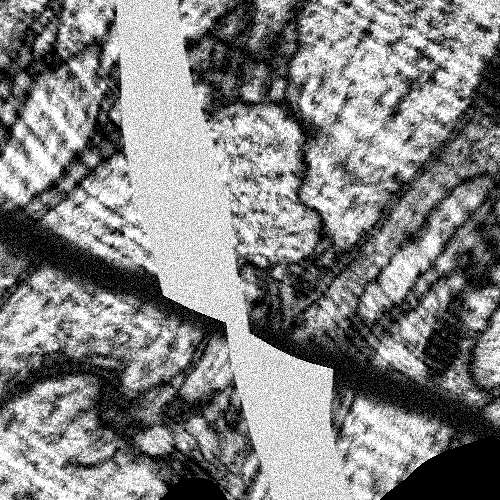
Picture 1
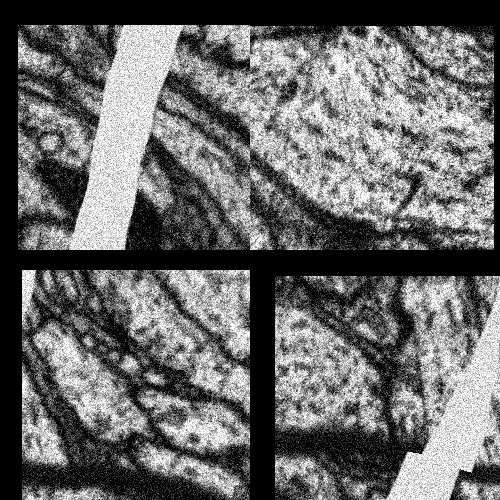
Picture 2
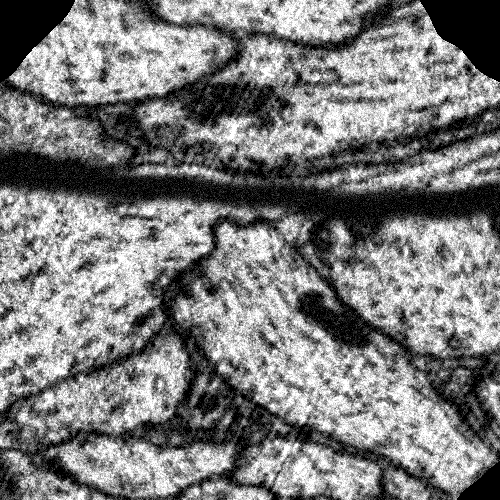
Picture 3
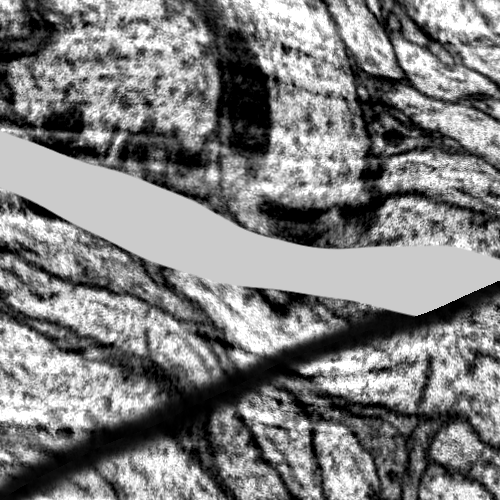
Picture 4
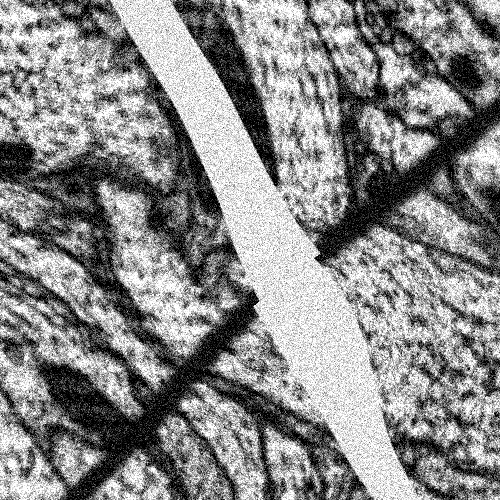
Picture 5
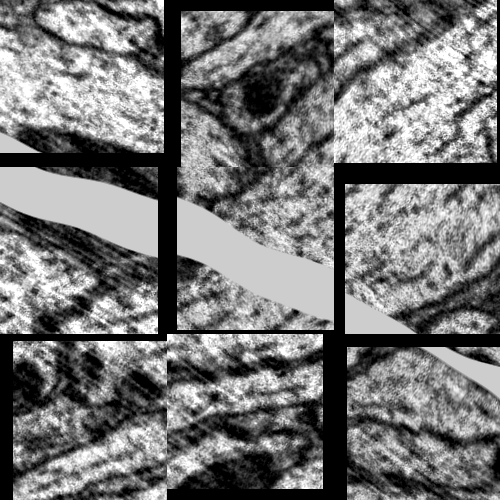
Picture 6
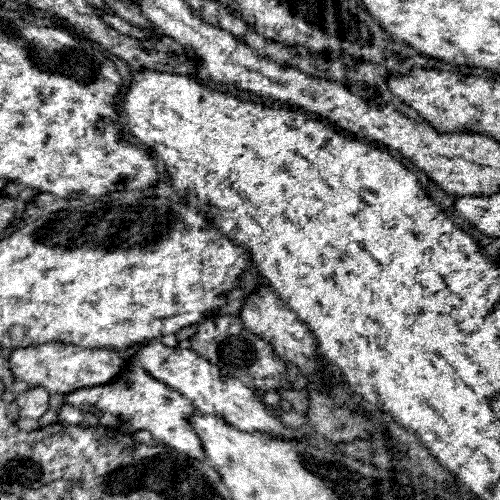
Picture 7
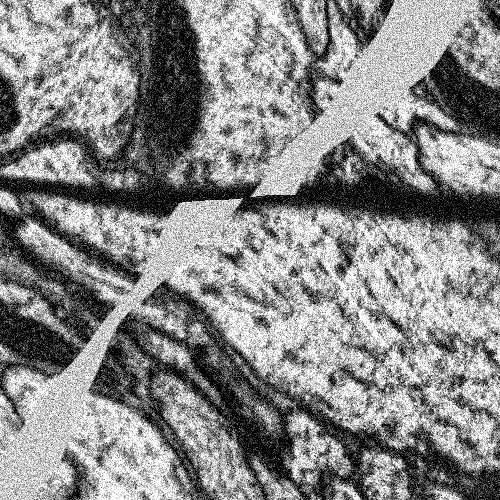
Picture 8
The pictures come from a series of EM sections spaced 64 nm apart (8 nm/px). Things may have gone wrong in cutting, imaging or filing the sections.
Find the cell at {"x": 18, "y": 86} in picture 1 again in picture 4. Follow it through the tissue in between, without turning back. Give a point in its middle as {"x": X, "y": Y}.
{"x": 410, "y": 31}

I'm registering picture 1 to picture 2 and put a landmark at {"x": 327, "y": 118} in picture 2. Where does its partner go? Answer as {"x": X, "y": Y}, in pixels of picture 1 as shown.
{"x": 375, "y": 118}

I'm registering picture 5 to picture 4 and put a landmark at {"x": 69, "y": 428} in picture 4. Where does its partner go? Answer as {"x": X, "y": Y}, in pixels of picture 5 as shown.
{"x": 17, "y": 356}

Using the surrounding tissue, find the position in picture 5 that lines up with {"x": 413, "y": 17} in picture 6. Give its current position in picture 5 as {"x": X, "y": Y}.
{"x": 477, "y": 241}

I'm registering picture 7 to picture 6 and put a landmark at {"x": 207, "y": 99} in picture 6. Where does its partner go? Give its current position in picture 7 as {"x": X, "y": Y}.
{"x": 183, "y": 342}

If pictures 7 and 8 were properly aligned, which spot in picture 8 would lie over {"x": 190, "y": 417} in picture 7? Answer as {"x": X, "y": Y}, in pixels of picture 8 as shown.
{"x": 422, "y": 136}

